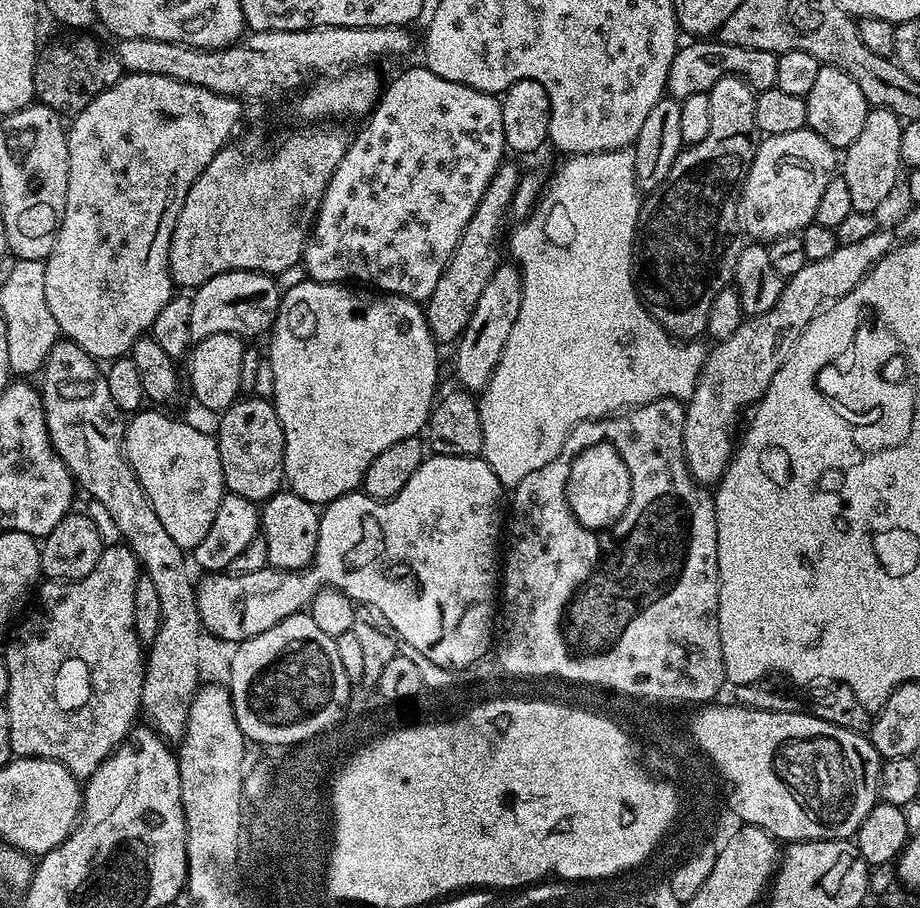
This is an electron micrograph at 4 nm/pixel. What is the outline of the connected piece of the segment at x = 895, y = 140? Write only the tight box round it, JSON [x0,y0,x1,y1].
[842,107,904,213]

